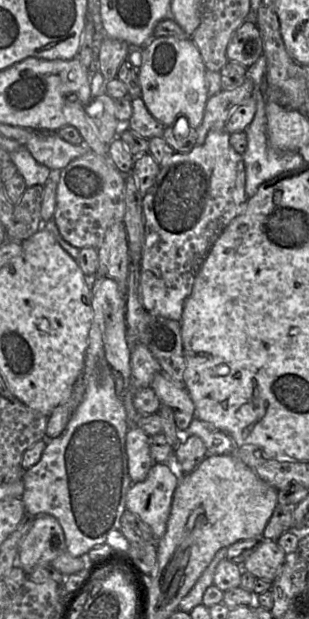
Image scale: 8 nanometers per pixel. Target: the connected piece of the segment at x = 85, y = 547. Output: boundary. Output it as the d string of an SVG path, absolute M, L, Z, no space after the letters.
M104 276L91 278L93 319L88 335L83 373L86 393L71 416L66 429L57 438L47 440L40 460L22 474L24 492L21 496L25 512L36 517L48 514L57 519L63 529L66 551L73 557L87 554L93 547L106 542L108 534L120 529L121 516L126 510L126 495L132 485L128 473L125 449L129 429L124 408L124 395L130 384L130 350L127 346L126 297L117 283Z

